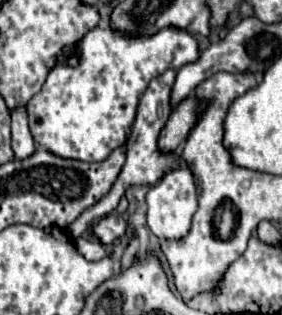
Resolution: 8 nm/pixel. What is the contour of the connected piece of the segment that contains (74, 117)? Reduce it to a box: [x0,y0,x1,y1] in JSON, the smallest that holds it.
[27,28,199,162]

